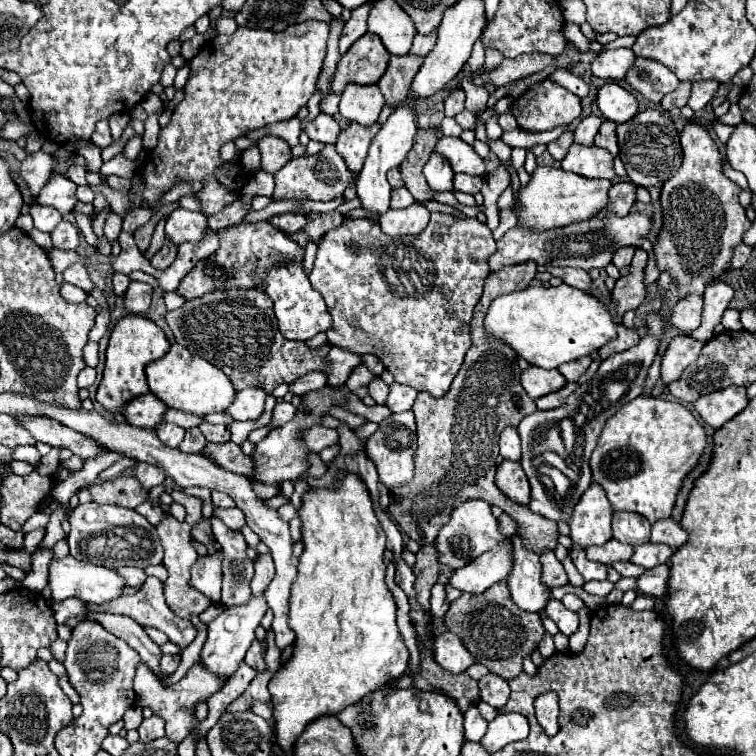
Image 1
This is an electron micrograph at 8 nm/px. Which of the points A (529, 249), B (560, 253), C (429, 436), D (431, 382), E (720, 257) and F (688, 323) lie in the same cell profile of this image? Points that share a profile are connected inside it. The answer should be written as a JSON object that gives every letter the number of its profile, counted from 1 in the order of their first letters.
{"A":1,"B":1,"C":2,"D":3,"E":4,"F":5}

